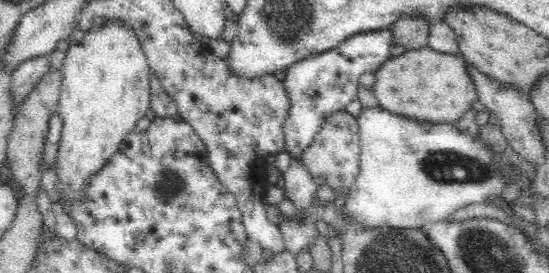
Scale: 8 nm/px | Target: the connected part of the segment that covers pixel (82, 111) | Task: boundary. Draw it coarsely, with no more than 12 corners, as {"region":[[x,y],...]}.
{"region":[[131,30],[70,32],[57,113],[56,204],[92,178],[151,108]]}

